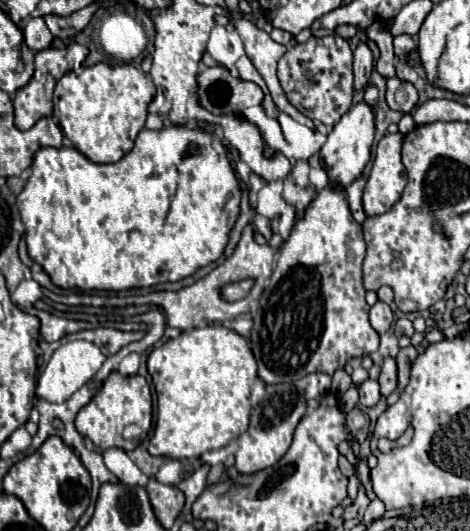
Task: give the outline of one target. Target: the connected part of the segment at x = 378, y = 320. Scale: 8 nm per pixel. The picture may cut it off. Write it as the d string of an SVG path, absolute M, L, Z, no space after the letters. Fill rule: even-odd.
M378 301L378 303L374 303L374 305L370 307L370 325L372 325L380 335L386 333L386 331L392 327L392 321L394 321L392 309L390 309L386 303Z

